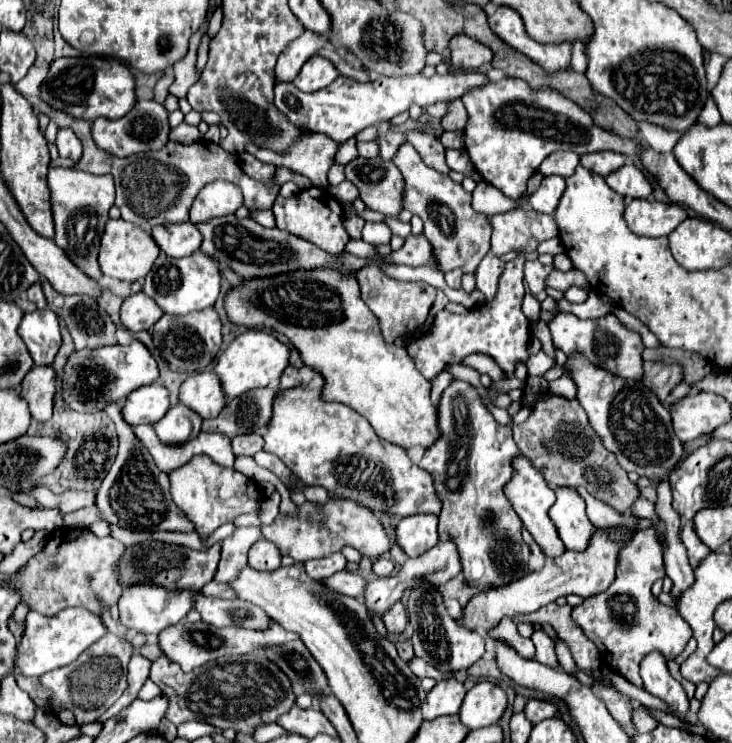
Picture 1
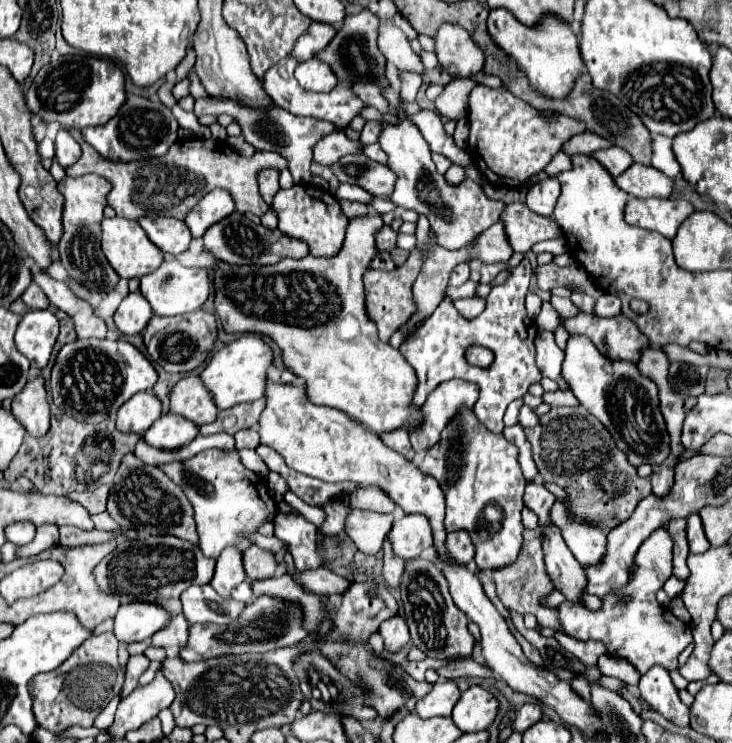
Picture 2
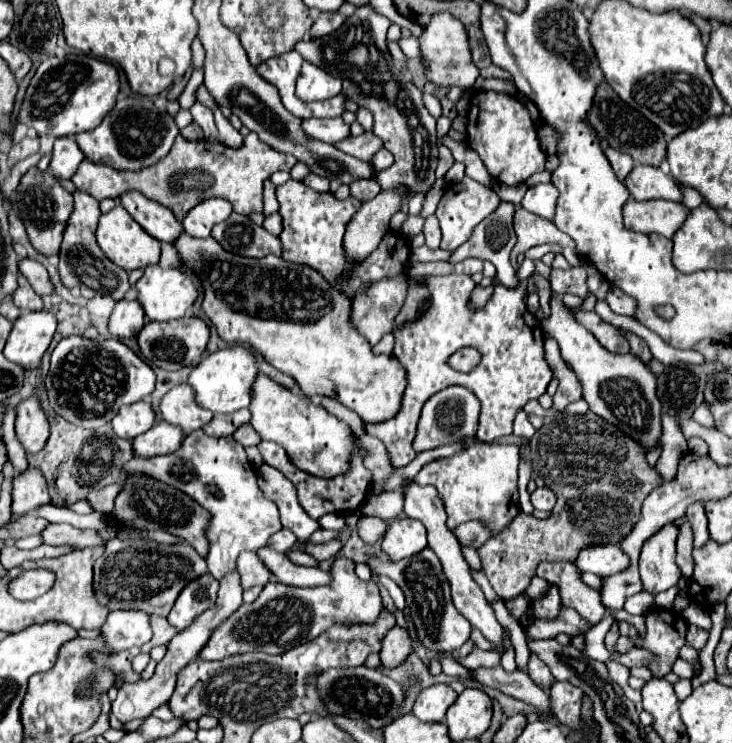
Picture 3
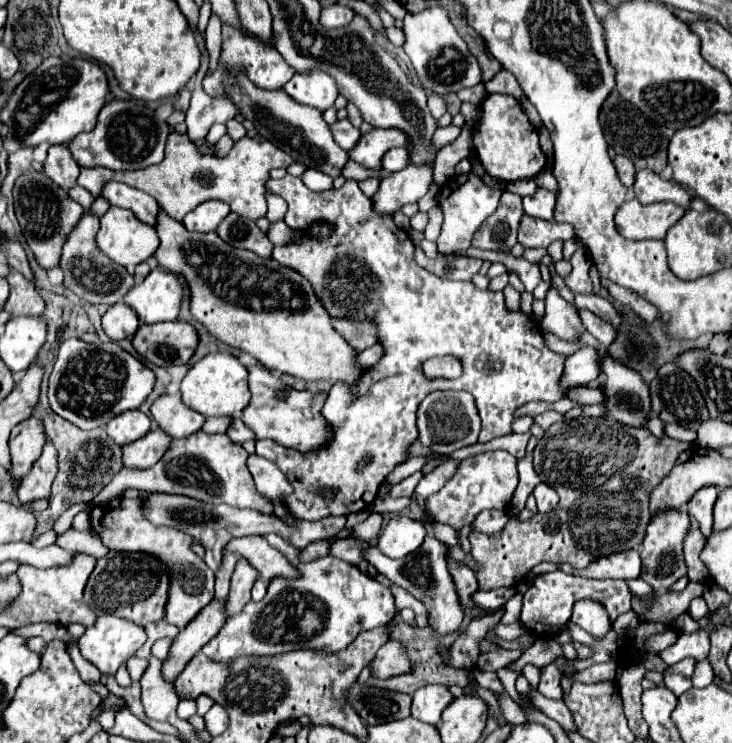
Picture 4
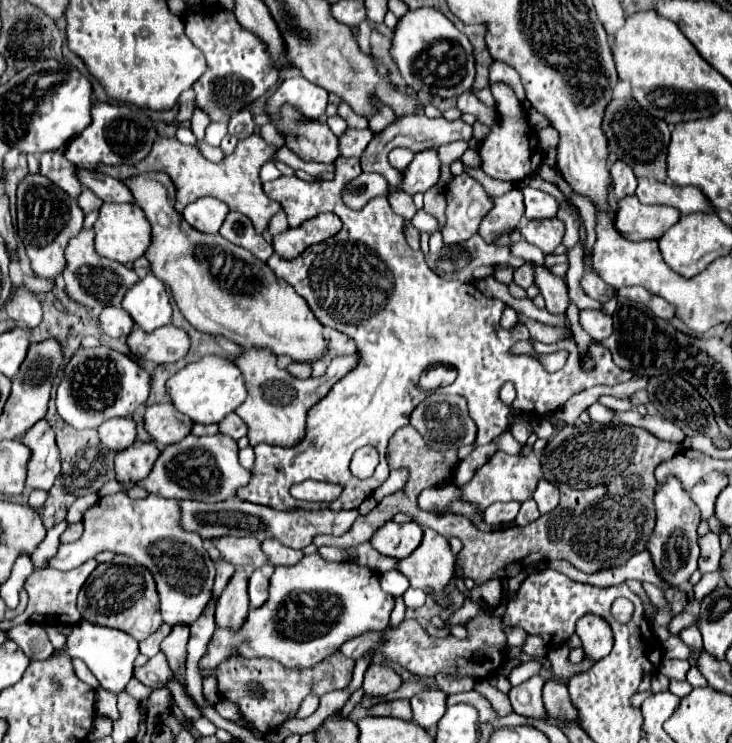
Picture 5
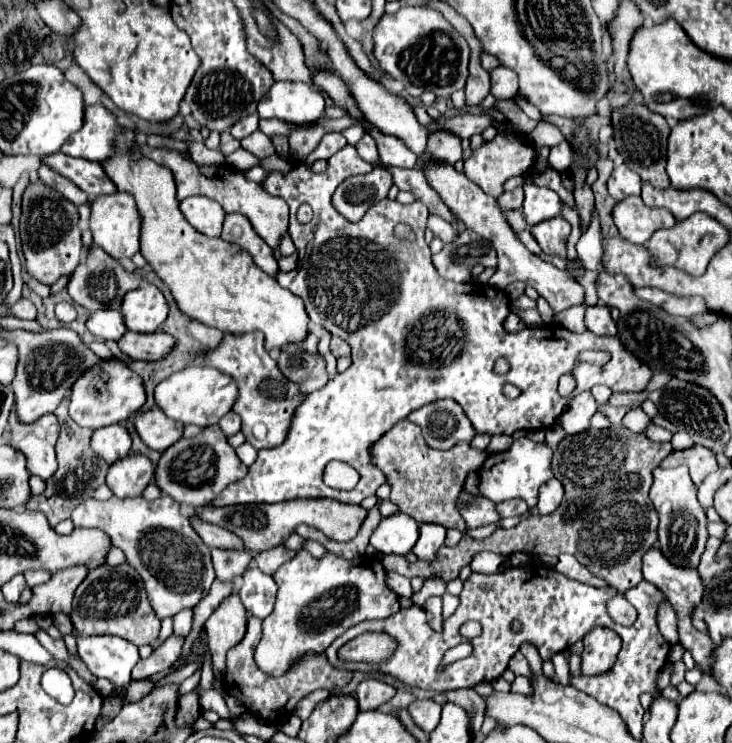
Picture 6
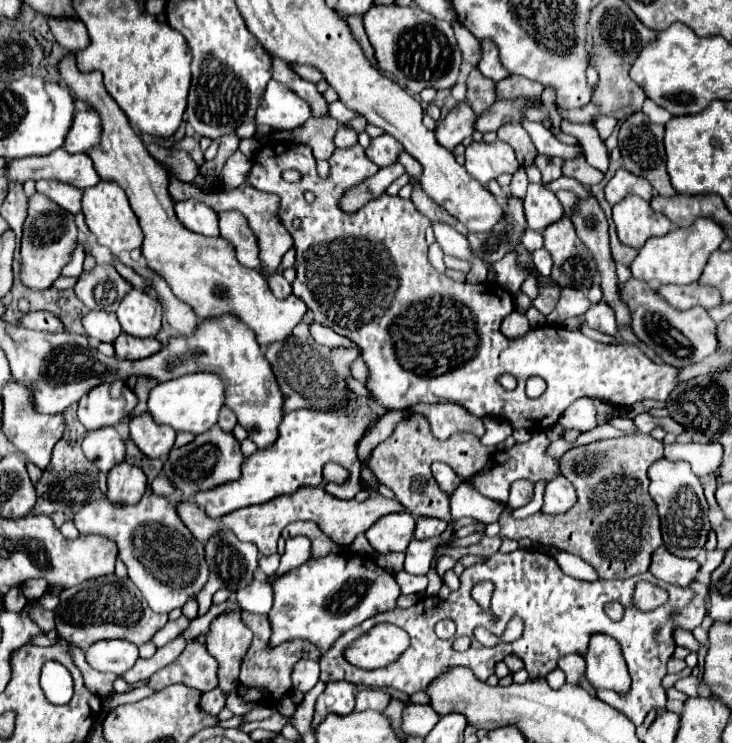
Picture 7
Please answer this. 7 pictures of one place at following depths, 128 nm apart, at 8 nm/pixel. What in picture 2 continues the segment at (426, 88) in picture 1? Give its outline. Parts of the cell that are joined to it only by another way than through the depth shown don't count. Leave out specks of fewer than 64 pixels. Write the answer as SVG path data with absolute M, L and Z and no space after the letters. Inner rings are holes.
M284 58L278 64L274 64L272 68L268 68L268 72L264 74L264 88L270 94L270 98L286 112L296 114L296 116L314 116L314 118L322 118L328 122L334 122L340 130L344 130L348 126L348 122L360 114L360 110L364 108L364 102L348 88L348 84L338 84L336 90L328 92L328 94L316 94L316 92L308 92L302 90L298 80L294 78L294 70L296 70L298 62L296 58Z

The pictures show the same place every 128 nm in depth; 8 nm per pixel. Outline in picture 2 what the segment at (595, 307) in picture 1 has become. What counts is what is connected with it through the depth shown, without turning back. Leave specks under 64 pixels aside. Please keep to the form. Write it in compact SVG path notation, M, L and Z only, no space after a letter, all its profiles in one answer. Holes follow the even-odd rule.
M602 294L596 300L596 316L618 316L620 314L620 298L616 298L614 294Z

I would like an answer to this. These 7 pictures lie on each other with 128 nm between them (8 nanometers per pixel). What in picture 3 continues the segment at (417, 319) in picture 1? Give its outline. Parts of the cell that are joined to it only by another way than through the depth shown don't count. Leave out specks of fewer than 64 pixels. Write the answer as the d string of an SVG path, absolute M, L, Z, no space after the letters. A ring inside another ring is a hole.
M428 216L426 222L424 222L424 236L426 236L426 246L428 248L438 248L440 244L440 226L438 226L438 220L436 216ZM380 280L352 302L352 328L360 332L372 346L386 332L392 332L394 318L406 298L404 280Z

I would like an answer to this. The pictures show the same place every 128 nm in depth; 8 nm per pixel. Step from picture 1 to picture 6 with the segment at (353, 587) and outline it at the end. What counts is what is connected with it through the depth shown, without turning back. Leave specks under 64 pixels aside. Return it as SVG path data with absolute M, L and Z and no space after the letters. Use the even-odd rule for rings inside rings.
M196 512L190 516L190 524L196 530L196 534L204 540L206 546L212 546L212 548L244 548L242 540L236 534L216 526L216 524L204 522Z

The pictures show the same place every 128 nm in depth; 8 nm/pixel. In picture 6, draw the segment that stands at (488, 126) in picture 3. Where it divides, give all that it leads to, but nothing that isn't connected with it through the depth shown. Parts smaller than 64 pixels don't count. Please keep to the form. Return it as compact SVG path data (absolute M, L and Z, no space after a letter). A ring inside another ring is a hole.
M498 66L490 70L490 78L492 78L492 94L498 96L500 100L508 100L518 92L516 72L512 72L510 68ZM496 134L496 138L492 142L482 144L480 148L472 150L472 156L468 160L464 160L464 174L476 182L486 194L490 196L500 196L504 192L502 184L512 178L512 176L522 176L524 172L528 172L534 164L536 152L532 146L526 146L528 140L516 138L516 136L500 136Z

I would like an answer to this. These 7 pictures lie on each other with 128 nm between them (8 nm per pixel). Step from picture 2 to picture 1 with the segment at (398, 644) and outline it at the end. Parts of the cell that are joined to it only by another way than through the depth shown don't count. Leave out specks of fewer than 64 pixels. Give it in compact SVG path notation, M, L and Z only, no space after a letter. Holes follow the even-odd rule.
M398 602L396 608L392 608L392 612L386 612L382 616L382 620L386 624L388 634L402 634L404 628L406 628L406 610L404 610L404 606Z

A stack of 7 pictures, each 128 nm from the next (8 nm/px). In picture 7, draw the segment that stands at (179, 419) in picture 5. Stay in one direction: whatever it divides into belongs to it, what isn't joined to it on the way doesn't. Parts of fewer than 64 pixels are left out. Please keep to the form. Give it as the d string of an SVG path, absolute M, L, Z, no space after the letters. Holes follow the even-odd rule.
M150 414L134 416L130 420L130 440L148 456L148 458L166 458L174 446L176 432L168 426L160 426L152 420Z

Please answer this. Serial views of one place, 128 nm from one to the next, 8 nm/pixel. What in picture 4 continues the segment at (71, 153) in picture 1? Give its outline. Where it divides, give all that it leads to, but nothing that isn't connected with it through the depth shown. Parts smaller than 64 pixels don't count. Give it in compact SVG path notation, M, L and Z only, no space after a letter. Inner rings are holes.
M50 146L48 156L44 160L44 174L56 182L60 188L70 190L76 186L80 166L76 160L72 160L72 154L68 152L68 146Z

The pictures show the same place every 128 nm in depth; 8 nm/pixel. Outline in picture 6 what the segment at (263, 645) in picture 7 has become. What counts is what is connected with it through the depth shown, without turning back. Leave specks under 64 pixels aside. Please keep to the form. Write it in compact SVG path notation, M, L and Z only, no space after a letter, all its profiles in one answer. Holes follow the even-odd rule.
M250 616L244 640L236 648L232 648L228 652L228 660L226 660L226 666L228 666L226 690L234 698L238 698L252 714L258 714L260 718L264 718L270 724L280 724L284 718L288 718L292 714L292 710L296 708L298 700L304 698L308 692L314 692L318 688L336 690L336 688L348 684L350 678L352 678L350 672L332 668L328 664L326 656L320 654L320 652L306 652L282 676L264 674L264 672L260 672L260 668L256 668L256 662L254 662L254 648L260 642L260 636L262 636L262 620L256 618L256 616Z

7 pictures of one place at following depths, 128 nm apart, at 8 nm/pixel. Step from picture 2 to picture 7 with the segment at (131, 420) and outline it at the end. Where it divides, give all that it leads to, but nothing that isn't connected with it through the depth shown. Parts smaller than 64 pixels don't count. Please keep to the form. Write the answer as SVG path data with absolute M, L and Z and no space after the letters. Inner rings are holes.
M112 426L88 432L82 442L82 450L84 450L84 456L100 472L108 472L116 464L124 462L124 452L126 452L122 438L118 436L116 428L112 428Z

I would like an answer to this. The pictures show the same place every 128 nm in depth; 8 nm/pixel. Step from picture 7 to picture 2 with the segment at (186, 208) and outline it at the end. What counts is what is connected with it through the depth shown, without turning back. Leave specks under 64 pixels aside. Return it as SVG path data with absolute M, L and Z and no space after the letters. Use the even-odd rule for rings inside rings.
M216 188L212 192L208 192L186 216L186 226L190 228L192 232L192 238L202 238L204 232L220 222L222 218L226 218L228 214L234 212L234 200L230 198L228 192Z

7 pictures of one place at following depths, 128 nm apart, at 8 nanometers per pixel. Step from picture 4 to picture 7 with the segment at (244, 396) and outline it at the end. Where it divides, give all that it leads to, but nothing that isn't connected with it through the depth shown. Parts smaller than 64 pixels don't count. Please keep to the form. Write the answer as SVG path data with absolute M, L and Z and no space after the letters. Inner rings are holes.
M198 372L154 386L148 398L148 412L156 424L166 424L172 426L176 432L192 432L198 436L216 424L222 404L224 404L222 380L214 374Z

